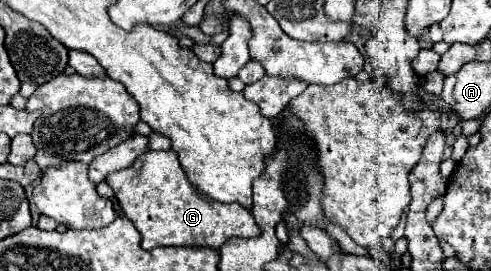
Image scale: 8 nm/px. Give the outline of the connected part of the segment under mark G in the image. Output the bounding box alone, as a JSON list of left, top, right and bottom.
[106,150,260,248]

